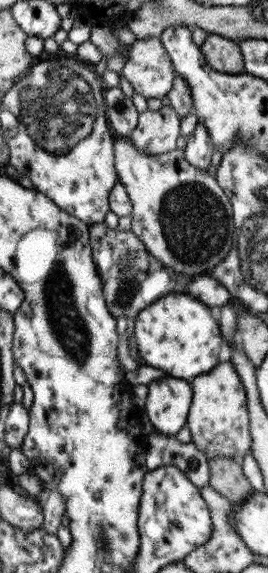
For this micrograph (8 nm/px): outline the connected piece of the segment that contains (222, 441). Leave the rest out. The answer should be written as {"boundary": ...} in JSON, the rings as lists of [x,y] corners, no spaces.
{"boundary":[[[219,363],[212,367],[209,373],[194,377],[189,382],[192,398],[186,424],[191,434],[191,442],[200,449],[207,460],[213,457],[241,460],[250,451],[248,411],[246,393],[232,363]]]}

